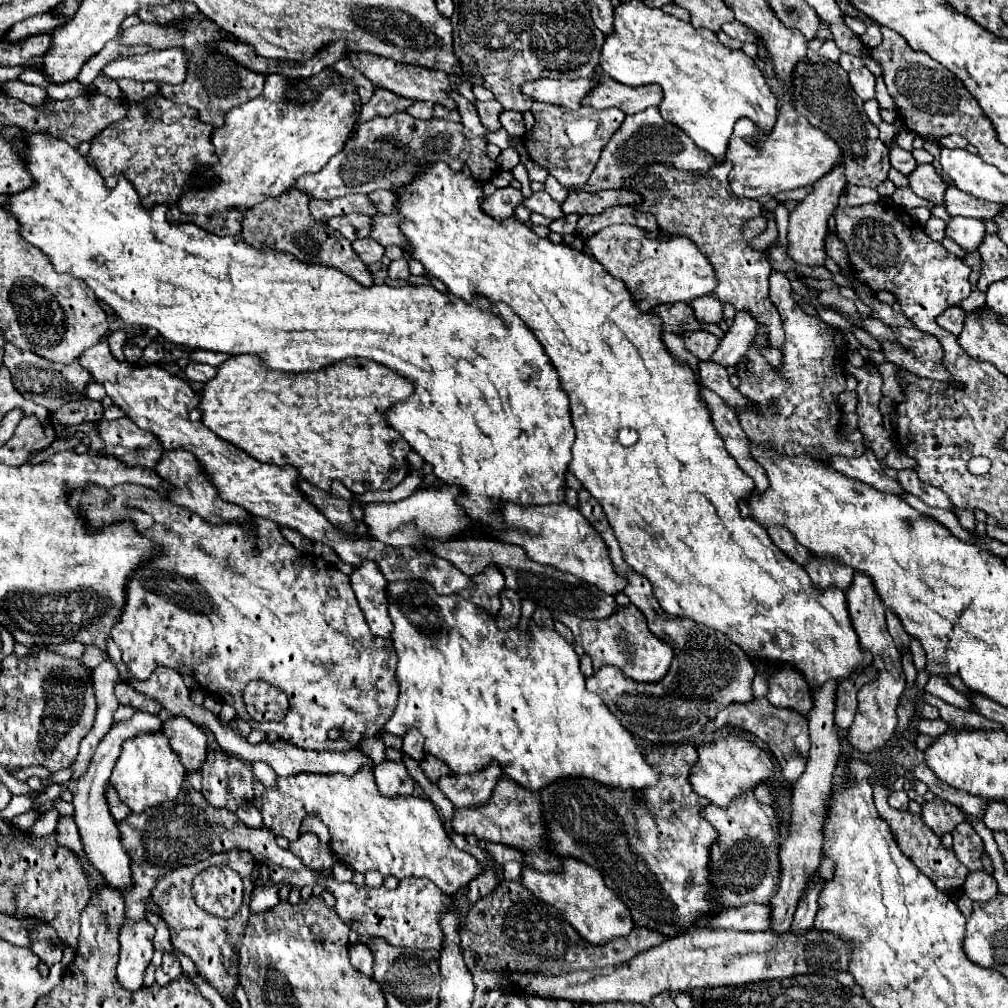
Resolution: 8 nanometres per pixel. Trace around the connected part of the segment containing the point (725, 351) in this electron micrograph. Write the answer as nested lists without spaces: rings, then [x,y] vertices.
[[[748,310],[736,312],[734,324],[724,334],[718,350],[712,354],[710,360],[718,362],[722,366],[734,366],[744,356],[744,350],[750,348],[754,336],[756,336],[756,328],[758,328],[758,322],[752,318],[752,314]]]

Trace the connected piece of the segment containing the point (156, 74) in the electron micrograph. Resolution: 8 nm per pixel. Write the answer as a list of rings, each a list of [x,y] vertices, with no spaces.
[[[176,48],[136,56],[118,56],[102,68],[102,74],[112,80],[132,78],[138,82],[152,80],[156,84],[182,84],[186,76],[186,56]]]

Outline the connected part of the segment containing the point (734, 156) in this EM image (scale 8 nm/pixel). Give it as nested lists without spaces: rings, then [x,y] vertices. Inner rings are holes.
[[[788,102],[780,108],[776,128],[770,136],[756,132],[756,126],[750,120],[736,122],[726,160],[734,164],[728,177],[733,194],[738,198],[760,198],[766,194],[776,196],[784,190],[816,184],[822,176],[842,164],[842,150],[826,132],[808,124],[806,118],[800,116]],[[750,136],[756,144],[750,144]]]

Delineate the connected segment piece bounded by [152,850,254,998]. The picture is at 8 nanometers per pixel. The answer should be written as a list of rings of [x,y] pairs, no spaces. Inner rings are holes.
[[[230,850],[230,852],[226,852],[226,862],[244,880],[244,902],[242,902],[240,912],[234,918],[220,920],[220,918],[204,912],[202,908],[196,908],[190,888],[192,888],[192,880],[202,870],[206,870],[210,866],[208,860],[198,862],[194,866],[182,866],[182,868],[176,868],[176,870],[164,874],[160,880],[156,880],[156,886],[152,888],[152,900],[156,900],[156,904],[162,908],[162,916],[170,928],[174,948],[178,952],[190,956],[198,968],[198,974],[202,978],[206,978],[224,998],[234,998],[234,988],[238,984],[238,946],[240,946],[244,928],[250,918],[248,904],[250,904],[250,896],[254,890],[254,884],[250,878],[252,868],[254,868],[254,858],[248,850]]]

